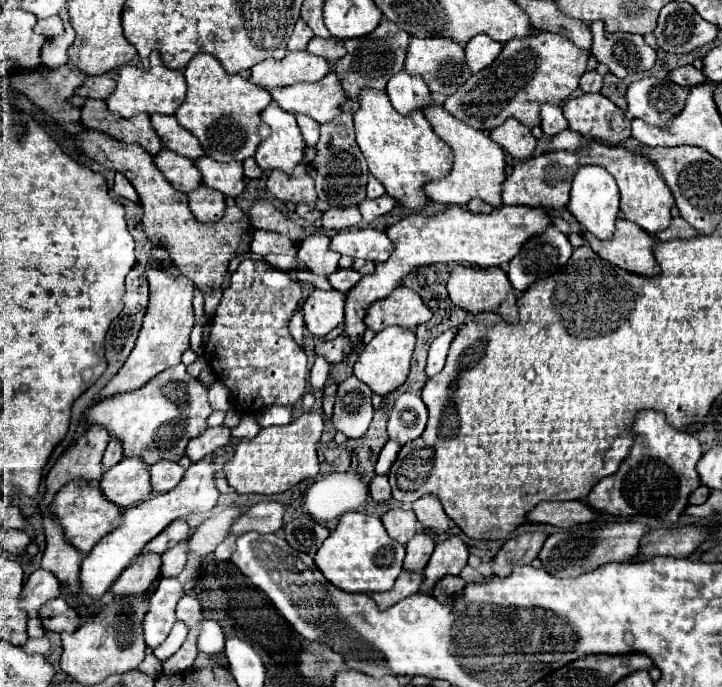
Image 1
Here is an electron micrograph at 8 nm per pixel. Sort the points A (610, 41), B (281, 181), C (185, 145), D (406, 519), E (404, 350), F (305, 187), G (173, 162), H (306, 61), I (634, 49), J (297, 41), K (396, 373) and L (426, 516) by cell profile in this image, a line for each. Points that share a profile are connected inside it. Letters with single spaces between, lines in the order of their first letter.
A I
B F
C
D
E K
G
H
J
L

